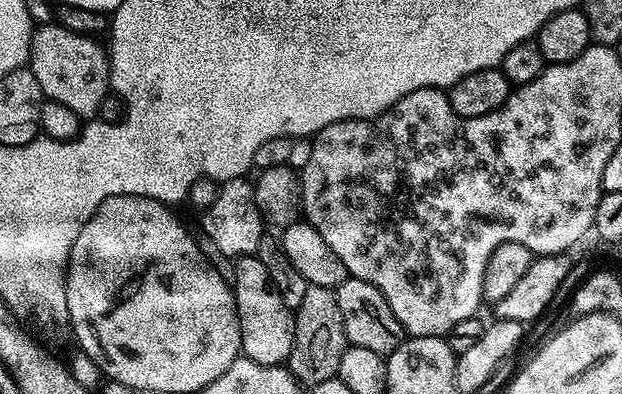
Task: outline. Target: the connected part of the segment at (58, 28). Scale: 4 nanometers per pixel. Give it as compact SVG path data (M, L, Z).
M59 23L36 26L31 37L29 68L40 82L44 96L68 106L77 116L95 115L107 99L111 86L111 61L108 52L95 39L70 31Z

